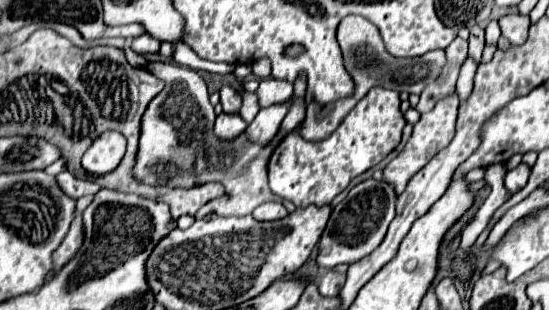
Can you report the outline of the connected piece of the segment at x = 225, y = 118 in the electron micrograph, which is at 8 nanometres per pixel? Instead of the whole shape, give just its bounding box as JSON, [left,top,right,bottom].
[214,114,248,140]

